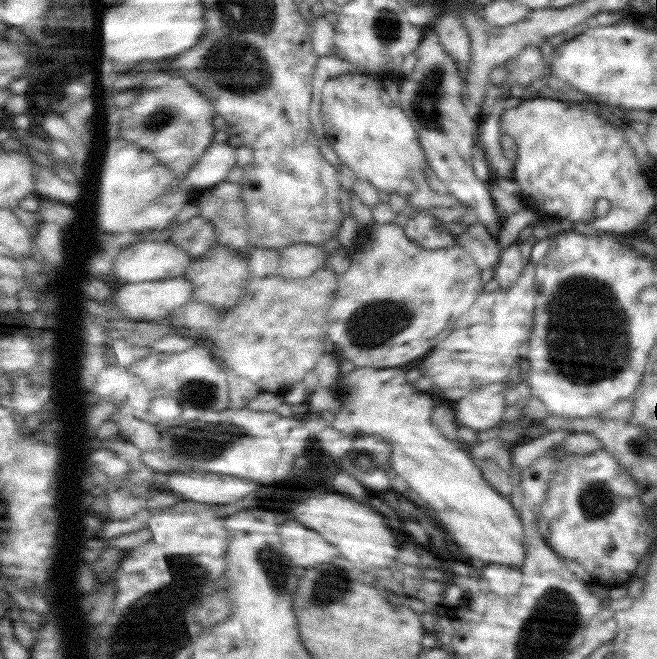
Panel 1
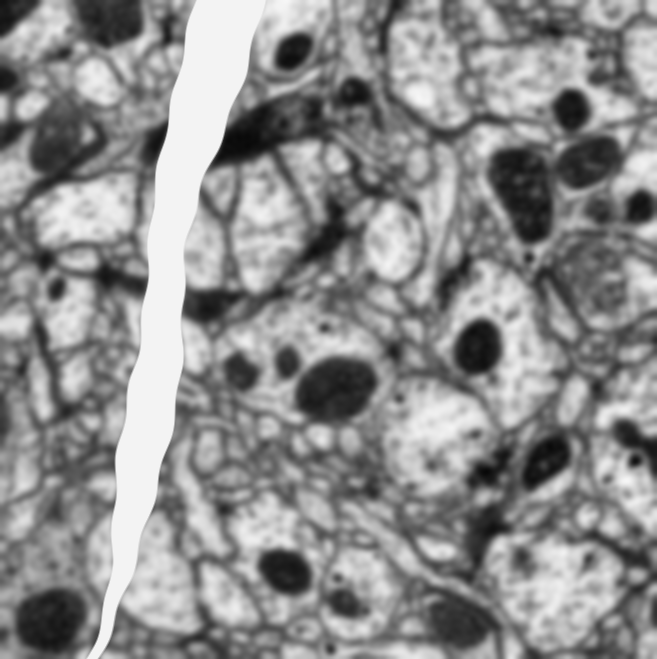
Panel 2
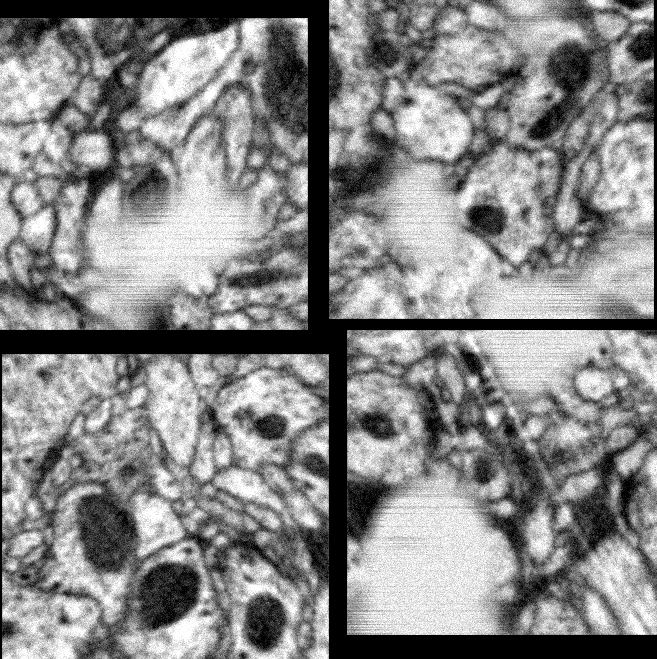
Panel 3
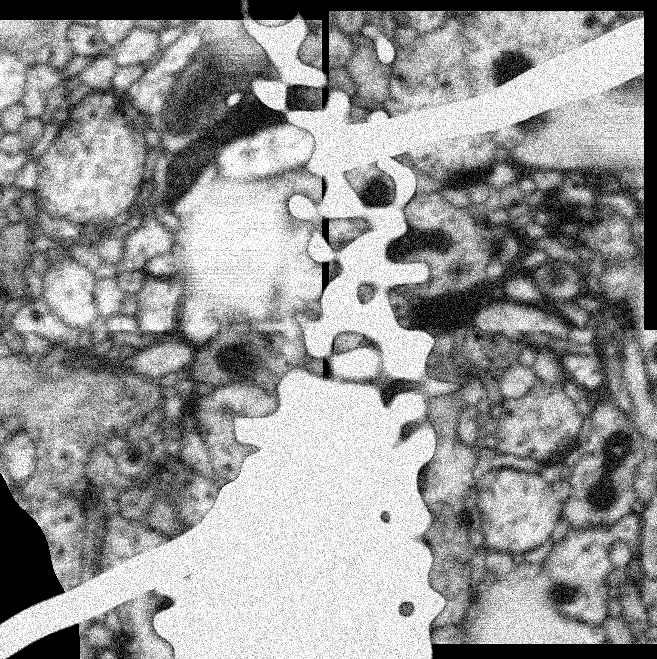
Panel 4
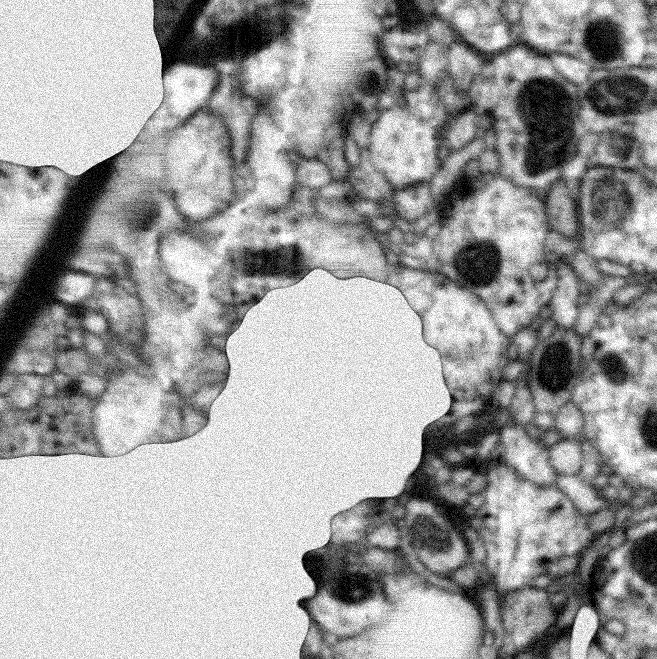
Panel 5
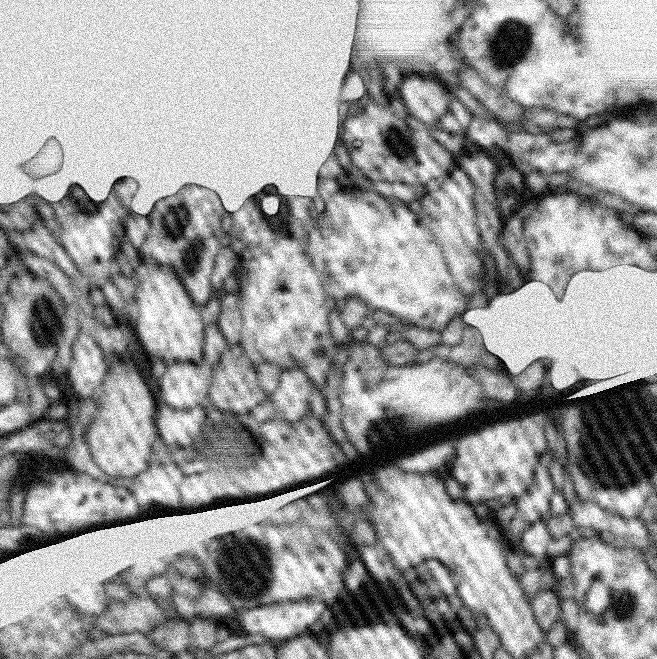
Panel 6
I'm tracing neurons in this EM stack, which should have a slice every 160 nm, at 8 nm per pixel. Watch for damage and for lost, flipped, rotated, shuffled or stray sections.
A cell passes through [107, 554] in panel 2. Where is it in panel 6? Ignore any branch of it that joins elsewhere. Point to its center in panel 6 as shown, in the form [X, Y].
[121, 436]

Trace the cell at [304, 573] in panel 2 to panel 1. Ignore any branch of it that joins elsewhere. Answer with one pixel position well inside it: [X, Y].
[190, 376]

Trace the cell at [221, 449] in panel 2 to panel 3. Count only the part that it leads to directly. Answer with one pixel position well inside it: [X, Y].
[200, 365]

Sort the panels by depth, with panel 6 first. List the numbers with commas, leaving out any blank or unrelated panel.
6, 1, 4, 3, 5, 2

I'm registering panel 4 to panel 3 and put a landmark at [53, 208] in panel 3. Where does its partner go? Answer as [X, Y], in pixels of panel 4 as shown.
[141, 301]

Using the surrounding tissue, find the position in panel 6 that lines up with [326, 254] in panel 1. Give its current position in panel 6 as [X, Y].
[314, 371]

